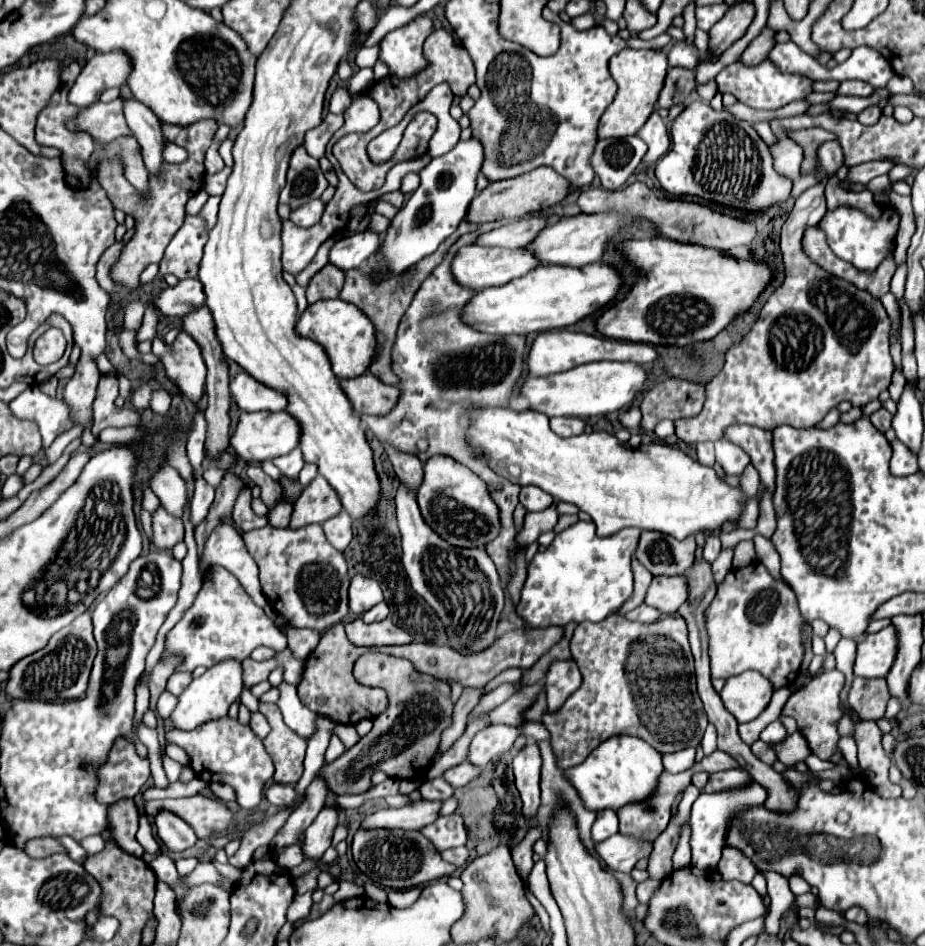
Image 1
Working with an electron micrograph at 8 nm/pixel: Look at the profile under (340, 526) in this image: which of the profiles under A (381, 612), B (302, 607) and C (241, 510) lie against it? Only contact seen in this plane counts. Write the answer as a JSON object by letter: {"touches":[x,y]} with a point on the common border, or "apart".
{"A":"apart","B":{"touches":[328,540]},"C":"apart"}

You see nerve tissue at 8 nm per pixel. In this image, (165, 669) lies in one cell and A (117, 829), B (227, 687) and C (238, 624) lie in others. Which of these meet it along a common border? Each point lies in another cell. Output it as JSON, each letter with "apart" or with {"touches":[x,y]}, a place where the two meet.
{"A":"apart","B":"apart","C":{"touches":[171,657]}}

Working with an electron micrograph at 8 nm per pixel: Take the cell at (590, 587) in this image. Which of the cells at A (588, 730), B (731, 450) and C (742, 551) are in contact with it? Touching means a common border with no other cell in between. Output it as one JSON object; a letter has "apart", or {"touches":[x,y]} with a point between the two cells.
{"A":{"touches":[599,620]},"B":"apart","C":"apart"}

